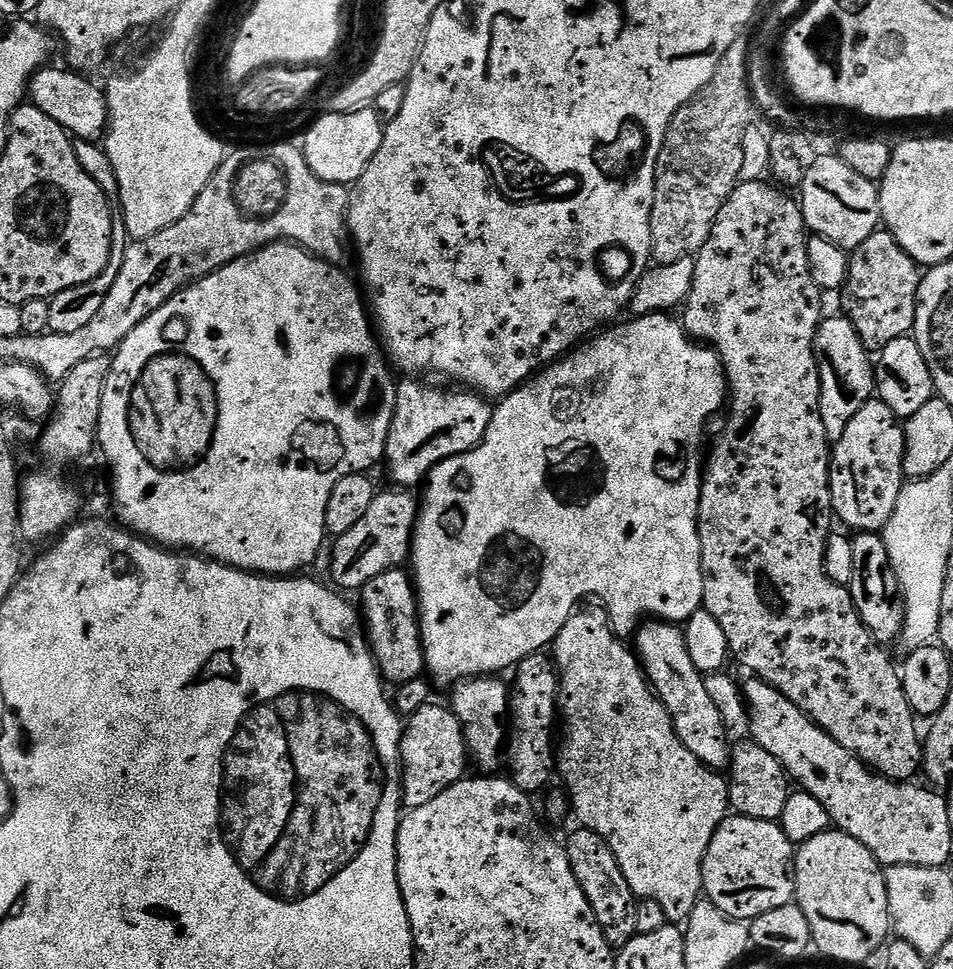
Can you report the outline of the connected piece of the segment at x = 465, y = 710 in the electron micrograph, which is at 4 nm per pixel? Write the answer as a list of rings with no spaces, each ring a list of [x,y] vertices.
[[[473,678],[465,680],[453,687],[450,707],[460,720],[460,727],[464,729],[466,743],[473,765],[477,764],[480,770],[496,770],[502,764],[502,749],[506,744],[506,717],[510,712],[510,688],[503,684],[500,678]]]

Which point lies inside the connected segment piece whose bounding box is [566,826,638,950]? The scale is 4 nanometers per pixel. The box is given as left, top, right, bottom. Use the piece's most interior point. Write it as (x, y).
(599, 877)

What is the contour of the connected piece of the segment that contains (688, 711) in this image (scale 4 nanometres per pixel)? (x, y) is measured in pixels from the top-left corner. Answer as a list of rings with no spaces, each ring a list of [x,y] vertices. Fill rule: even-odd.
[[[649,619],[636,629],[635,640],[635,655],[644,669],[644,675],[648,677],[652,691],[670,714],[682,746],[686,746],[686,750],[690,750],[690,754],[694,754],[694,758],[708,768],[727,769],[730,764],[730,730],[723,724],[722,715],[706,692],[705,673],[694,666],[690,650],[686,650],[683,627],[670,624],[667,620]]]

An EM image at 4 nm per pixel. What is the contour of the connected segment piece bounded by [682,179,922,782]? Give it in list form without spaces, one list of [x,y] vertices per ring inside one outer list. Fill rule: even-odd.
[[[763,179],[746,180],[737,184],[730,198],[722,206],[722,210],[716,219],[716,225],[712,227],[710,238],[702,246],[702,250],[696,253],[694,259],[694,282],[690,286],[688,299],[682,305],[682,323],[685,332],[697,342],[703,342],[711,346],[716,355],[720,357],[720,364],[724,367],[724,378],[728,381],[728,394],[730,403],[726,408],[728,421],[720,432],[720,437],[712,444],[712,453],[707,453],[706,463],[702,468],[702,479],[700,481],[700,509],[698,510],[698,530],[700,531],[700,545],[702,546],[702,574],[704,575],[704,602],[703,611],[708,612],[722,626],[726,634],[729,653],[744,668],[749,668],[751,675],[757,680],[764,680],[774,690],[778,690],[798,706],[810,717],[816,725],[838,746],[850,750],[867,764],[874,772],[887,776],[889,780],[908,782],[913,779],[915,772],[919,773],[922,768],[922,736],[916,733],[918,717],[912,707],[906,702],[906,694],[902,690],[900,672],[892,665],[892,660],[887,656],[885,645],[878,643],[872,637],[872,631],[862,622],[862,618],[855,608],[849,589],[842,584],[836,584],[828,576],[824,569],[824,555],[826,554],[826,542],[833,531],[834,513],[832,510],[832,491],[830,490],[830,478],[828,470],[830,467],[830,443],[827,438],[826,429],[819,416],[819,366],[816,364],[813,344],[815,342],[816,329],[822,321],[820,314],[820,296],[822,289],[814,282],[810,274],[810,262],[808,261],[809,233],[804,226],[804,215],[799,203],[791,200],[787,191],[779,187],[764,184]]]

